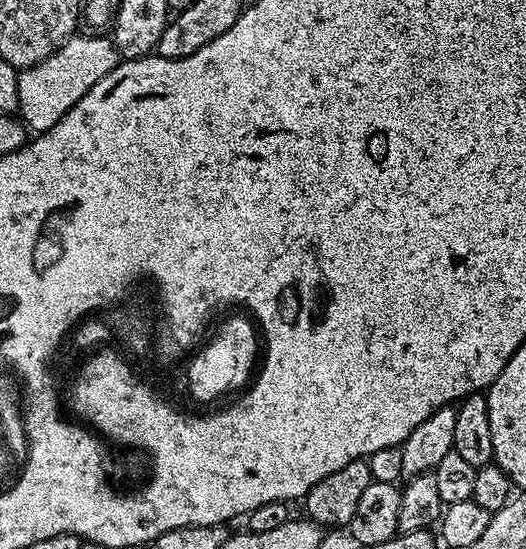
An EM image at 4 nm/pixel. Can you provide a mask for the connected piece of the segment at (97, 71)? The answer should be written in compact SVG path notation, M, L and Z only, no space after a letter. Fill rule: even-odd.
M74 34L57 51L30 68L23 69L18 76L18 114L21 121L35 133L54 126L74 106L90 86L116 68L119 52L111 37L92 38Z

